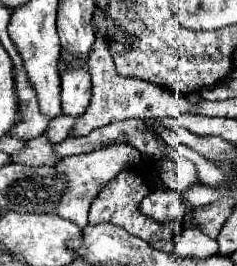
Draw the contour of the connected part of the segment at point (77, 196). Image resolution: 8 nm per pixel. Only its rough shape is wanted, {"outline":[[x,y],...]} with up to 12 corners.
{"outline":[[129,143],[65,157],[57,215],[81,229],[109,179],[139,165]]}

